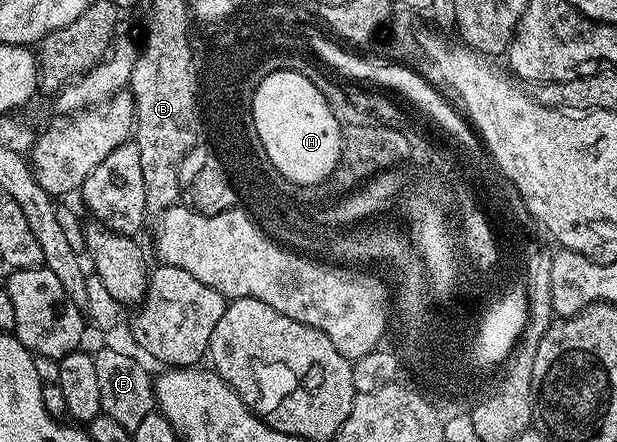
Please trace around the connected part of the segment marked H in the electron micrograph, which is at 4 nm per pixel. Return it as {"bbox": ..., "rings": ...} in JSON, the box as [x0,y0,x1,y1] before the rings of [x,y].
{"bbox":[255,69,339,183],"rings":[[[294,69],[284,73],[274,73],[263,77],[262,83],[255,89],[257,126],[259,137],[265,147],[271,163],[287,179],[300,183],[316,183],[323,181],[335,169],[339,161],[337,153],[337,123],[333,123],[333,115],[329,115],[329,107],[321,103],[321,95],[305,83],[308,74],[304,70]]]}

